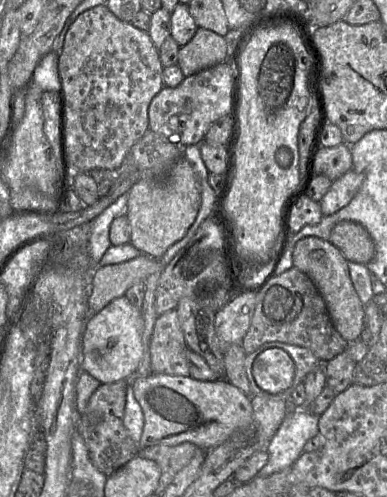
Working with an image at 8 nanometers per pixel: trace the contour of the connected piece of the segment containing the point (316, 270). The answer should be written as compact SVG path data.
M309 236L295 244L292 259L293 267L305 273L315 284L325 301L330 319L340 335L349 343L358 339L363 328L365 307L352 284L348 261L342 252L330 241Z

